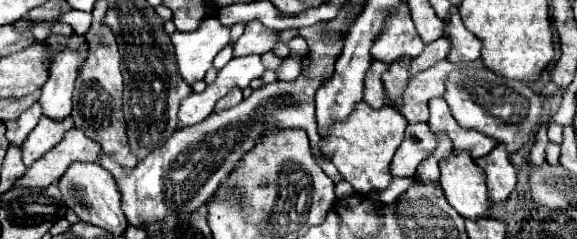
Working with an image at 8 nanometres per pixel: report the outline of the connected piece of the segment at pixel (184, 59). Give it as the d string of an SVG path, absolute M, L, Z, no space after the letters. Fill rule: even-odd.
M206 18L194 32L174 32L170 36L180 76L186 84L204 80L214 56L230 42L230 28L220 26L218 18Z

